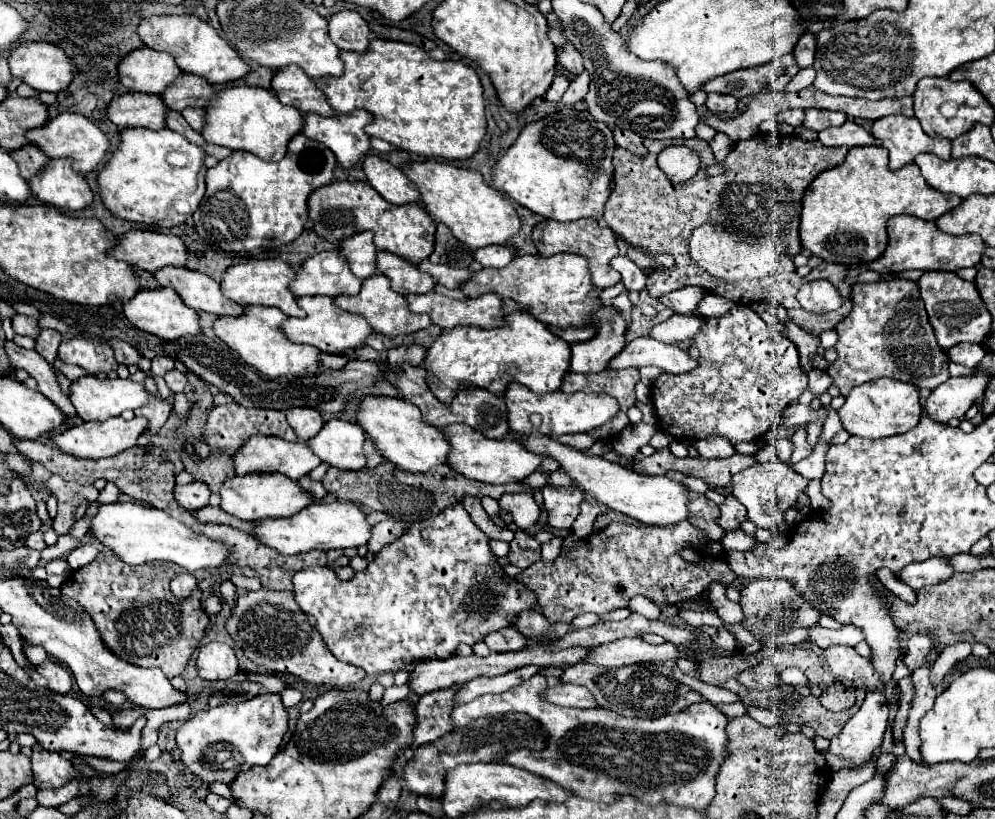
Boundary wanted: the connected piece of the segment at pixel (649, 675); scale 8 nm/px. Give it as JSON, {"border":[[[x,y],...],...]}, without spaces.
{"border":[[[577,663],[573,667],[567,667],[567,671],[563,671],[561,681],[587,687],[599,707],[615,711],[623,717],[655,719],[655,717],[663,717],[669,713],[679,713],[687,705],[703,701],[703,695],[699,695],[697,691],[679,683],[673,677],[669,665],[665,665],[665,663],[635,663],[635,665],[619,667],[619,669]]]}

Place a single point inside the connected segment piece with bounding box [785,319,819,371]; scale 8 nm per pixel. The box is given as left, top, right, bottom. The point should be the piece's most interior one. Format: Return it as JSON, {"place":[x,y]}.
{"place":[806,345]}

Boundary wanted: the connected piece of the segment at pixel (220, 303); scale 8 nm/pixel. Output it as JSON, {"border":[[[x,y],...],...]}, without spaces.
{"border":[[[163,267],[153,277],[161,287],[173,287],[187,307],[195,311],[207,311],[213,315],[241,315],[243,307],[231,299],[225,299],[215,279],[205,273],[191,271],[187,267]]]}

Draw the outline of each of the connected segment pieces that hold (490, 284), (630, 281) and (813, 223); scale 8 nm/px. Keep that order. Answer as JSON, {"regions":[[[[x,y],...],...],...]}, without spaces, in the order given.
{"regions":[[[[561,253],[553,257],[523,255],[513,259],[503,269],[481,269],[473,273],[473,277],[463,281],[459,289],[465,293],[465,297],[495,293],[503,299],[513,299],[537,321],[561,329],[583,327],[595,321],[595,311],[601,307],[601,301],[591,297],[591,291],[595,287],[591,283],[587,261],[579,255],[569,255],[569,253]]],[[[617,255],[615,259],[611,259],[611,267],[615,271],[619,271],[623,285],[629,291],[643,291],[645,283],[647,283],[647,275],[643,269],[639,269],[631,259],[627,259],[625,255]]],[[[853,147],[845,161],[819,173],[803,195],[799,239],[805,251],[829,263],[857,267],[875,261],[887,247],[887,221],[893,215],[909,213],[935,221],[961,203],[955,195],[933,191],[915,163],[897,171],[887,169],[887,149]]]]}

